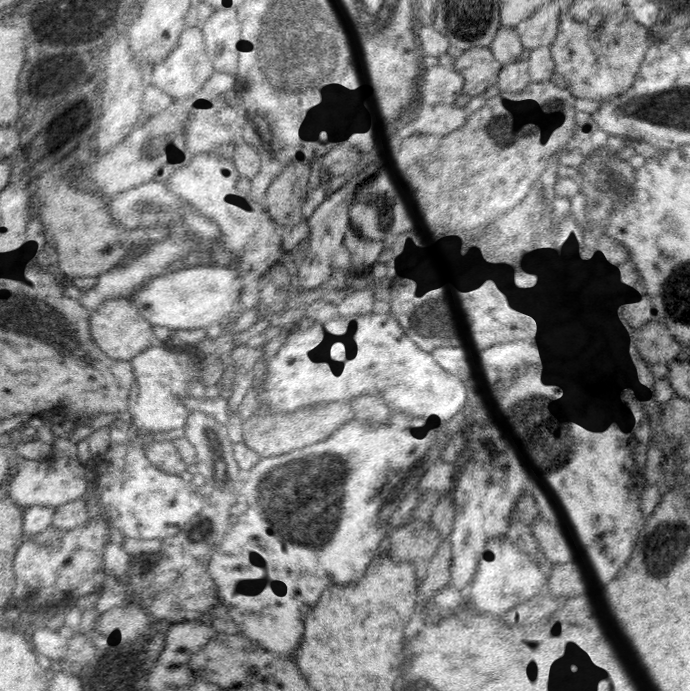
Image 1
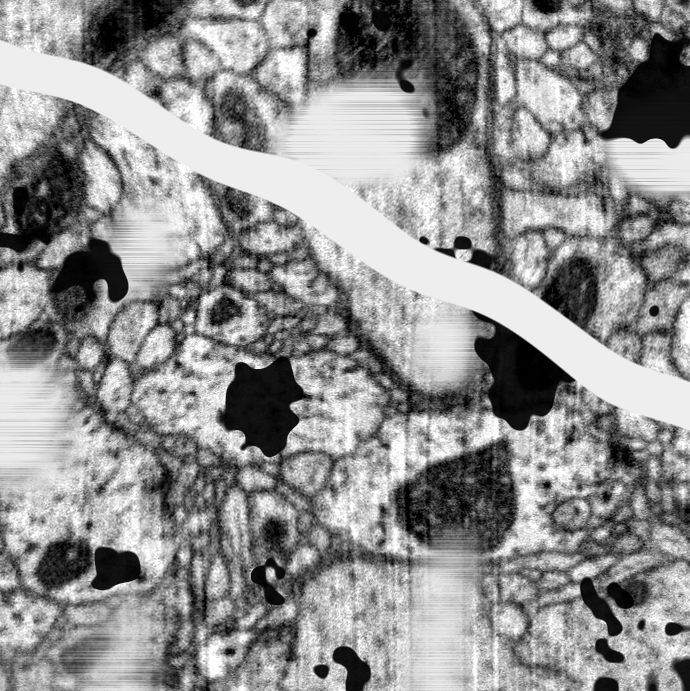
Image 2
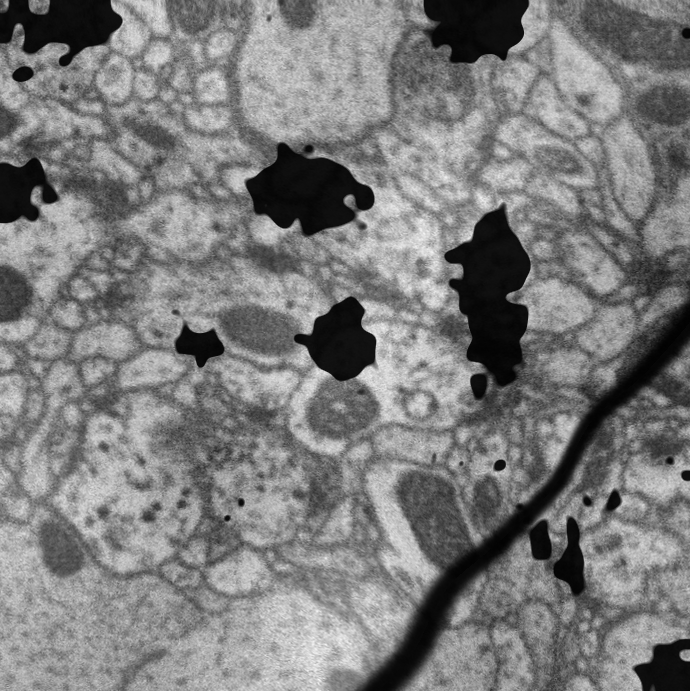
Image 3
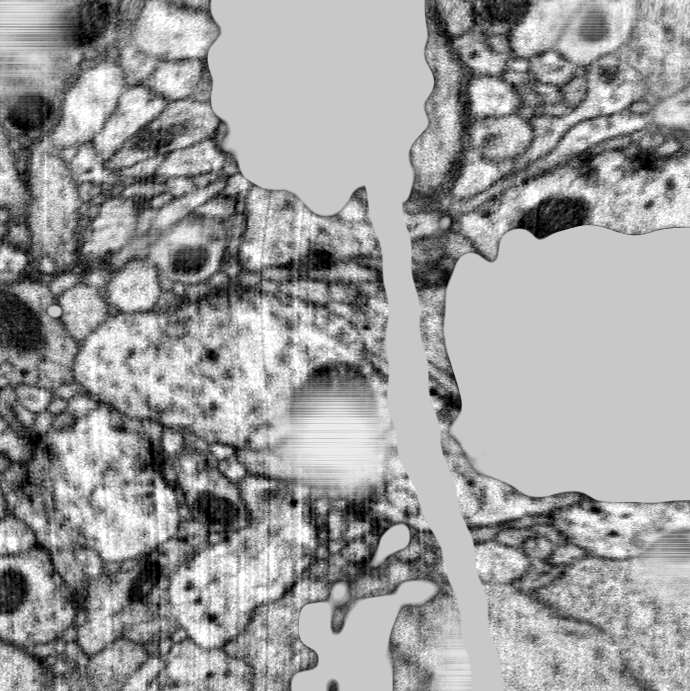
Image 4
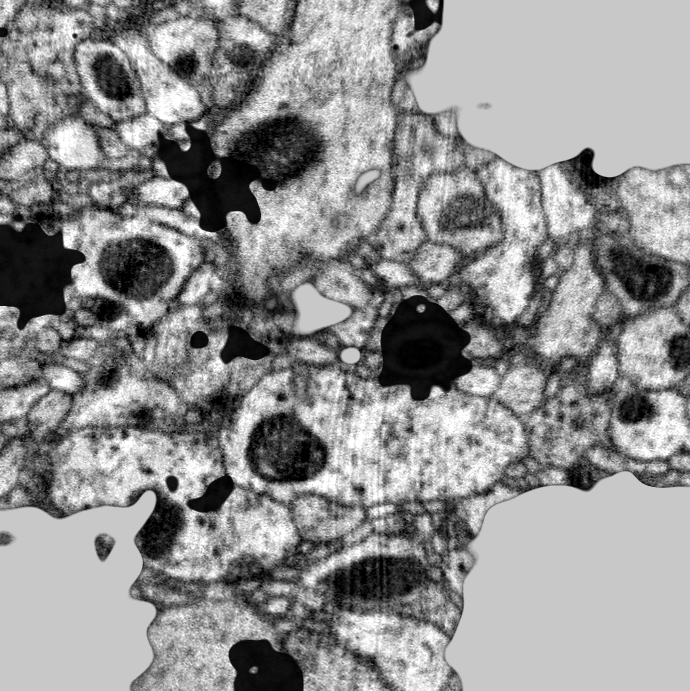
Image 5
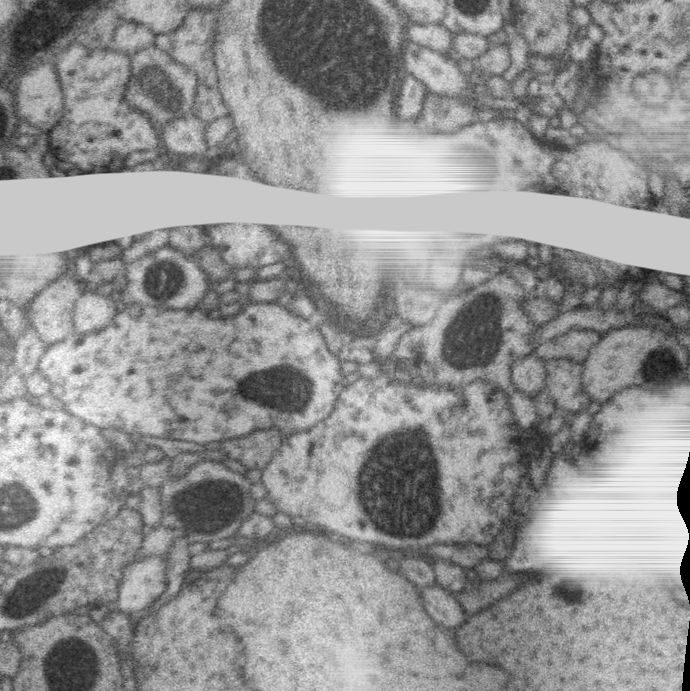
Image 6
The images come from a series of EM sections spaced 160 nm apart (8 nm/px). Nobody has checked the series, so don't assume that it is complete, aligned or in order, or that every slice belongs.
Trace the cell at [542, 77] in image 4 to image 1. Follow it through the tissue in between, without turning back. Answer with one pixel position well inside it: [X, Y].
[506, 45]

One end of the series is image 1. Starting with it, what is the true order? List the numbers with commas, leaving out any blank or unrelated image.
1, 3, 4, 5, 6, 2

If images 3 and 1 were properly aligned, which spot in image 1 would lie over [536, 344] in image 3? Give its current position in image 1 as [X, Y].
[190, 344]

